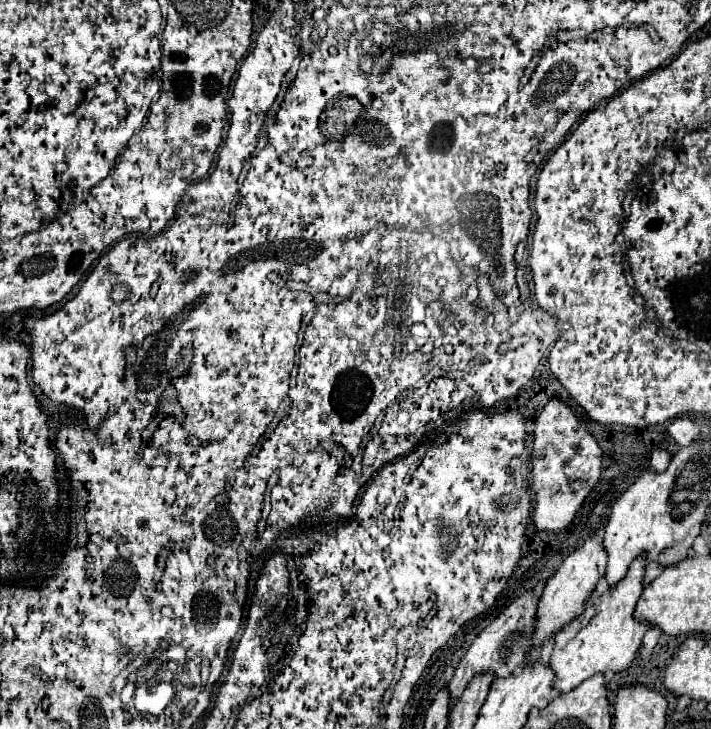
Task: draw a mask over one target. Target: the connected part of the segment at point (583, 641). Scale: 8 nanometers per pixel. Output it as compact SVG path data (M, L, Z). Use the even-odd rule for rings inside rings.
M635 560L635 564L631 564L631 572L627 572L627 576L613 590L607 590L603 596L593 592L585 612L555 636L555 648L549 666L555 672L553 688L559 694L575 690L583 680L599 672L623 672L631 666L637 650L641 648L643 634L649 630L647 624L641 624L633 618L635 604L643 592L643 574L643 560Z

